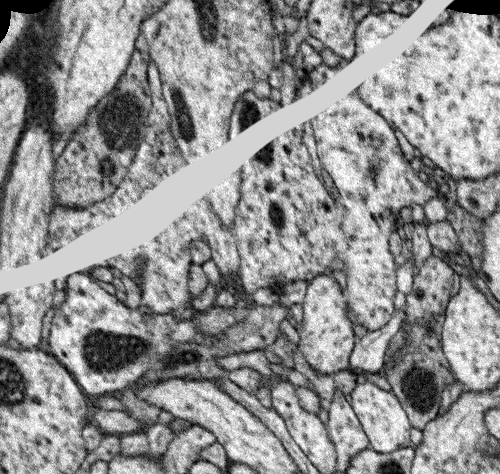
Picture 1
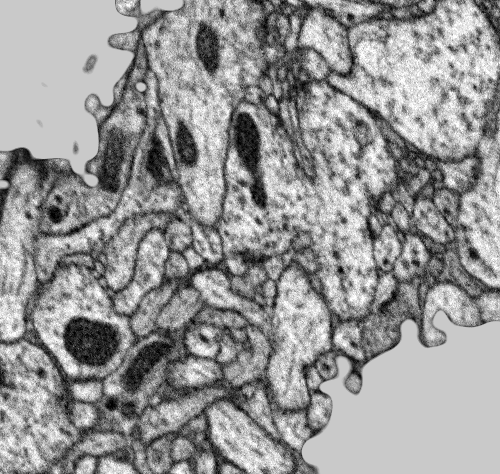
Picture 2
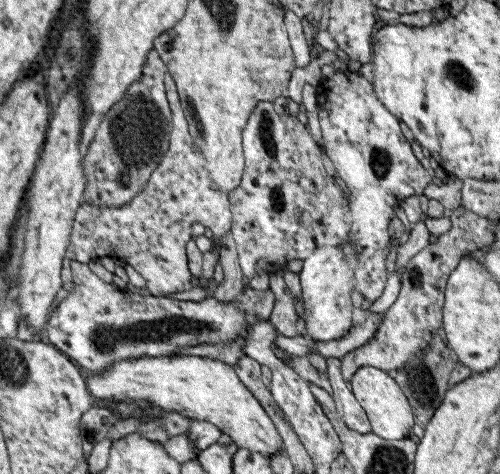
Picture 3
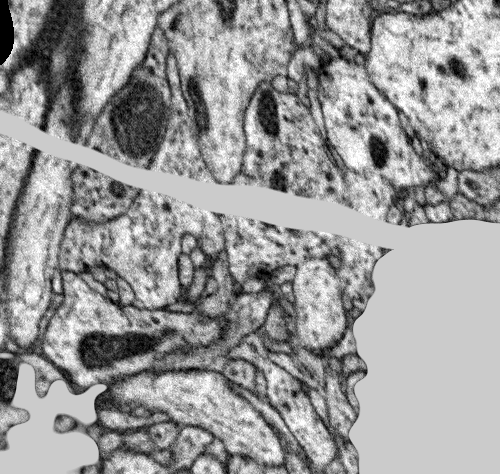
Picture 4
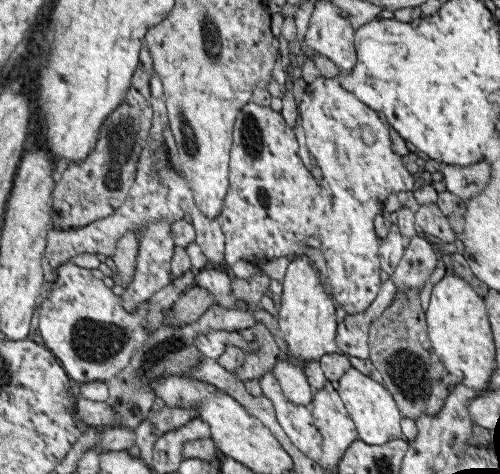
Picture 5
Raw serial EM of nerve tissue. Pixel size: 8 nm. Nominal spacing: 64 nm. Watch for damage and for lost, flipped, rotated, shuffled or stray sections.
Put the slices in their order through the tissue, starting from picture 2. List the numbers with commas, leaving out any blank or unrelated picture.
2, 5, 1, 4, 3

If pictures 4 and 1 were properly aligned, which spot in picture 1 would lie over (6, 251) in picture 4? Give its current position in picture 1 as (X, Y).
(2, 230)

